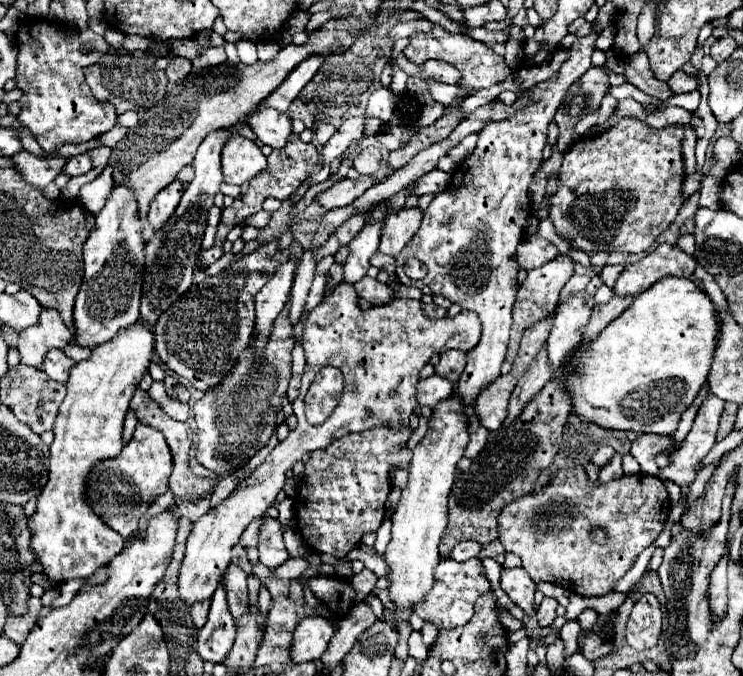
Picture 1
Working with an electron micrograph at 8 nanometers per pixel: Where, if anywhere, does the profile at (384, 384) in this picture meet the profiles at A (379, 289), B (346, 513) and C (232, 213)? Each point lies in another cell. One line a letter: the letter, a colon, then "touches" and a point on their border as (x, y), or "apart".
A: touches (383, 304)
B: touches (359, 432)
C: apart

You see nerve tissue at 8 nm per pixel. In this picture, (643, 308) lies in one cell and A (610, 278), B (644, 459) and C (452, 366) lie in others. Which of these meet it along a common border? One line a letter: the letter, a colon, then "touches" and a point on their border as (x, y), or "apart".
A: apart
B: touches (655, 434)
C: apart

